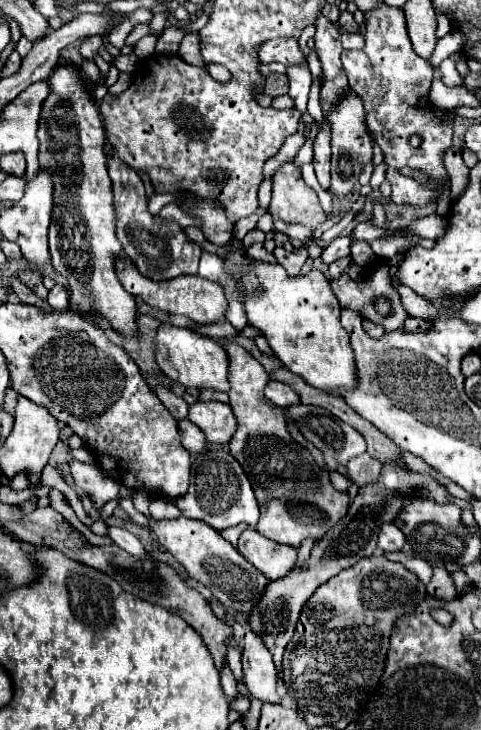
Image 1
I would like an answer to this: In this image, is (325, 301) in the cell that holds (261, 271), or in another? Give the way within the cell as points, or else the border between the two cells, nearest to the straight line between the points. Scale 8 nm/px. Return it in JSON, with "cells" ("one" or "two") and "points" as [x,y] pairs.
{"cells":"one","points":[[297,293],[312,296]]}

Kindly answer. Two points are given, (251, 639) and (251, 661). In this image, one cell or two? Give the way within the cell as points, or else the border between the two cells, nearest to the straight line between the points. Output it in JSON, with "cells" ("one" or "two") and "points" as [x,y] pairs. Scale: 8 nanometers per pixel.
{"cells":"one","points":[[252,650]]}

